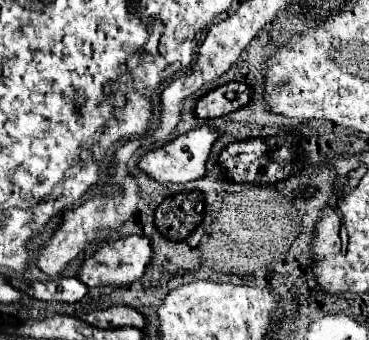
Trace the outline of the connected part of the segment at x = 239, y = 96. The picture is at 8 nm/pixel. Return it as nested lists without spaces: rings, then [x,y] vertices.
[[[230,82],[224,86],[218,86],[210,90],[206,96],[202,96],[194,108],[194,116],[200,120],[208,118],[220,118],[226,116],[250,102],[250,88],[242,82]]]

